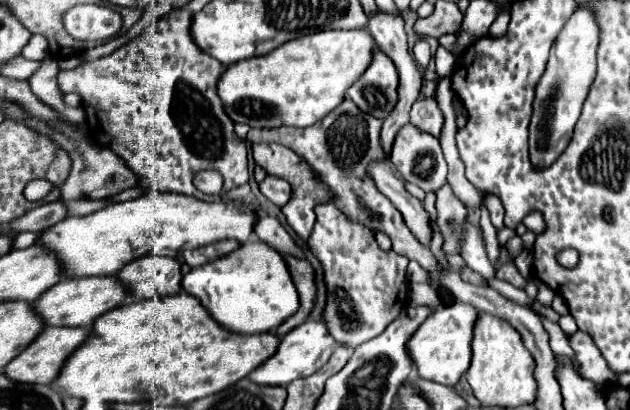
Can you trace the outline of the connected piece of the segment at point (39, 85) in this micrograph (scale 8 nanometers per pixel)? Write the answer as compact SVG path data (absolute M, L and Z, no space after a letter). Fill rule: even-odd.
M46 57L42 61L42 67L30 77L30 87L32 93L42 101L48 103L48 107L60 111L60 115L64 115L64 119L72 119L72 123L80 125L84 123L84 111L82 107L68 107L62 99L62 93L56 85L56 73L58 73L58 63L54 57Z

